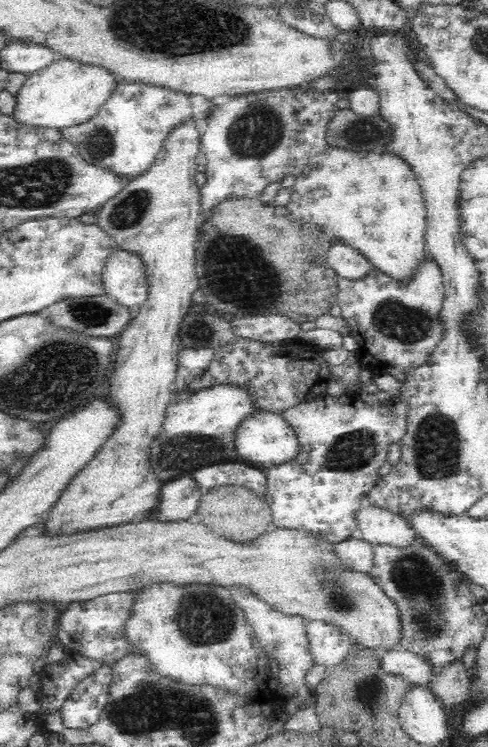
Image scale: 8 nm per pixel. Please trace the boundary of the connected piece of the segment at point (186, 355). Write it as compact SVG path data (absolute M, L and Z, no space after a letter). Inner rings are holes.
M184 346L180 349L179 352L179 365L177 368L177 373L175 376L174 384L172 387L172 391L177 388L177 390L182 390L186 384L188 384L188 380L192 380L194 376L198 376L208 364L210 364L210 360L212 360L216 349L214 346Z

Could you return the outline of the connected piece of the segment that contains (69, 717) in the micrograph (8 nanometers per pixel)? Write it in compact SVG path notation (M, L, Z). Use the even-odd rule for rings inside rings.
M65 698L61 706L61 715L64 726L80 731L86 731L88 728L94 726L101 717L98 716L98 712L102 712L105 708L105 706L94 706L94 700L106 704L106 698Z

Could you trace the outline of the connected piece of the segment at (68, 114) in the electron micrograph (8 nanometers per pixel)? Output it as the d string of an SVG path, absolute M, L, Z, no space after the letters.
M58 56L27 78L17 97L14 117L24 124L60 129L92 119L107 104L120 83L109 68Z

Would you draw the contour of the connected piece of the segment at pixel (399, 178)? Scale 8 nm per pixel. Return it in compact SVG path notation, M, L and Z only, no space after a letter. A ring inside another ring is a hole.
M329 146L324 152L320 152L316 156L313 156L304 166L302 172L296 177L296 182L289 187L291 192L290 202L287 204L287 209L298 219L320 226L328 226L332 228L335 234L334 238L341 238L346 244L354 247L356 251L364 254L368 257L368 260L373 264L374 267L379 268L383 272L388 273L394 278L408 278L416 264L420 264L420 260L428 253L426 251L427 245L425 243L425 230L426 230L426 217L425 217L425 206L423 203L423 196L421 188L415 172L411 169L411 166L403 159L403 156L399 154L392 154L392 152L382 152L382 150L352 150L351 148L342 148L341 146Z

